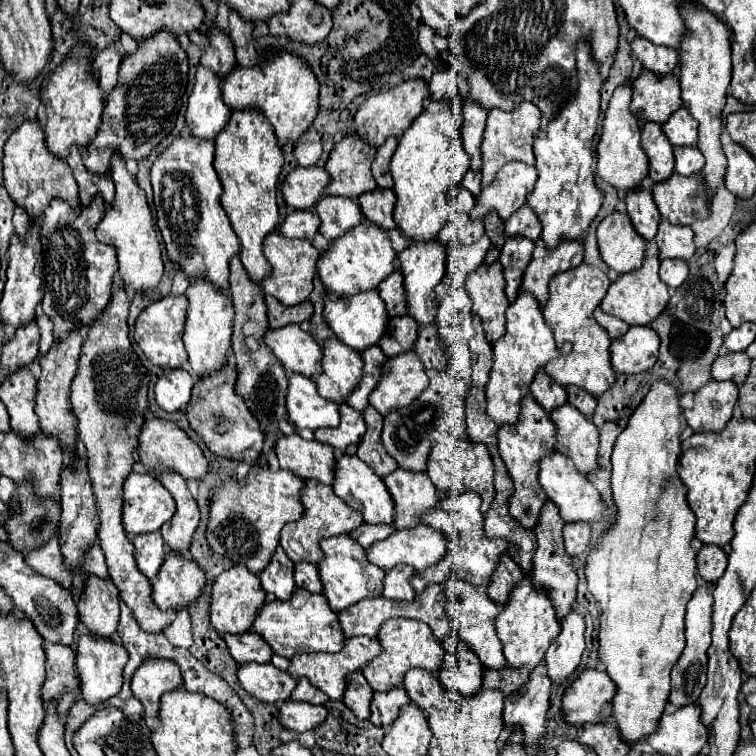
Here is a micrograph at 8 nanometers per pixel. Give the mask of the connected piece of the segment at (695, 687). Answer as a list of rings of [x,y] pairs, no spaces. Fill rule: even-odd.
[[[667,378],[657,380],[651,386],[649,394],[643,398],[643,402],[635,408],[627,428],[615,442],[611,456],[611,488],[619,514],[615,524],[601,538],[601,542],[589,552],[585,564],[589,592],[595,596],[603,610],[599,628],[599,660],[605,664],[605,672],[617,684],[617,696],[613,698],[613,718],[629,744],[635,744],[637,740],[655,732],[657,720],[663,714],[667,698],[675,706],[695,704],[707,680],[707,650],[711,644],[713,630],[713,584],[707,582],[697,588],[695,582],[697,566],[695,550],[691,548],[691,540],[695,536],[695,516],[687,506],[687,488],[677,474],[677,462],[681,456],[681,434],[685,428],[687,420],[683,416],[683,408],[679,406],[679,388]]]

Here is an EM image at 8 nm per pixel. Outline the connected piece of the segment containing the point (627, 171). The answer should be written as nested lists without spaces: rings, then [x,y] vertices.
[[[627,80],[623,86],[619,86],[613,92],[613,98],[605,112],[601,140],[597,146],[597,174],[605,182],[609,182],[611,186],[621,188],[621,190],[631,190],[631,188],[639,186],[641,180],[647,176],[647,156],[641,148],[639,120],[629,108],[631,100],[633,100],[633,88],[631,88],[631,80]]]

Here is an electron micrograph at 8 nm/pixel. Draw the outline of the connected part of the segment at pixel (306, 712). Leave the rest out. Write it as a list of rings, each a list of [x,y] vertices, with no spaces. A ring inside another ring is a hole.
[[[287,700],[279,708],[281,726],[291,732],[297,732],[297,734],[307,732],[307,730],[315,730],[325,720],[325,716],[327,716],[325,706],[315,706],[309,702]]]

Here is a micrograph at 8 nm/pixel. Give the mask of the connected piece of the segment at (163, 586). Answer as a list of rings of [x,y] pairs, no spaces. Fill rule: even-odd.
[[[169,554],[153,582],[151,598],[161,610],[183,610],[197,602],[205,588],[203,570],[191,558]]]

